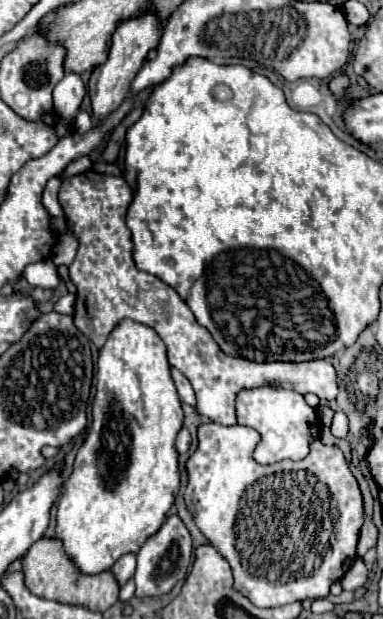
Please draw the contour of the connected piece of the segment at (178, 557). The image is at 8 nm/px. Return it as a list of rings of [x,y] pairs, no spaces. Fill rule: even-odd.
[[[169,516],[165,524],[159,528],[157,534],[153,534],[137,552],[137,570],[135,570],[135,584],[137,584],[137,596],[159,596],[169,592],[177,582],[181,582],[187,576],[187,570],[191,566],[193,556],[193,544],[189,530],[181,522],[179,516]]]

